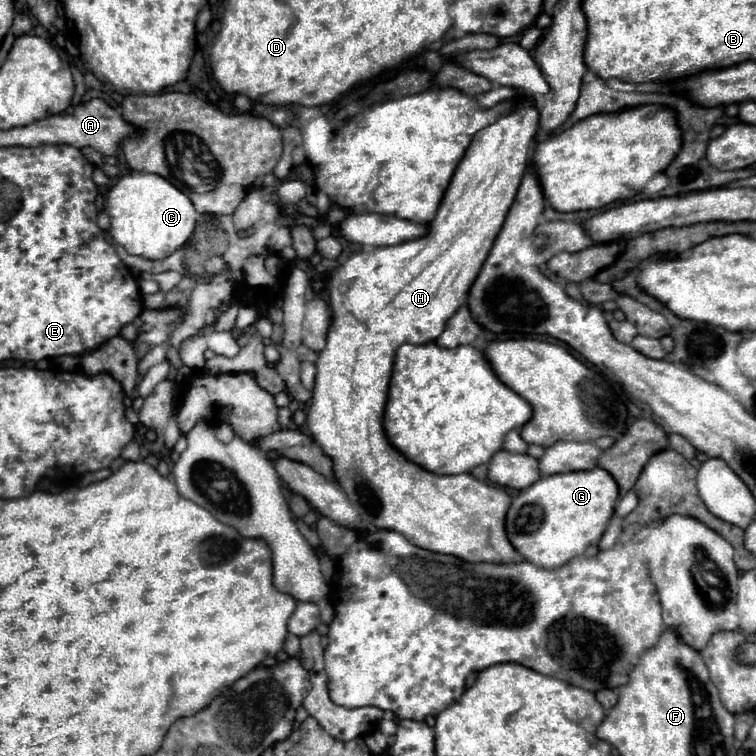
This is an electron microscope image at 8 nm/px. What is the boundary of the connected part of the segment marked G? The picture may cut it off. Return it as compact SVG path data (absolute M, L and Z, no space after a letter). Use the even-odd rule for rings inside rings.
M604 468L542 476L512 500L506 516L508 538L516 552L534 566L548 570L560 568L570 558L584 554L586 548L600 542L614 516L618 496L616 480Z

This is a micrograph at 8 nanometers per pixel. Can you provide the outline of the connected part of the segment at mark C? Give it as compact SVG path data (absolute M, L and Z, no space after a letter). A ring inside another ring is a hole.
M148 172L122 176L108 192L104 210L110 216L110 234L114 242L122 244L128 254L148 260L162 260L182 248L194 234L198 222L198 212L190 198L162 176Z

